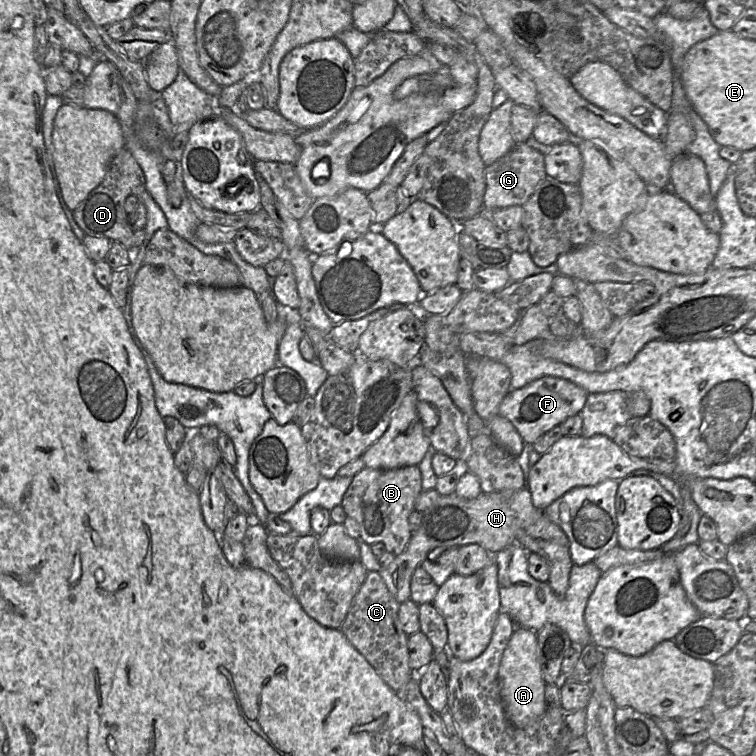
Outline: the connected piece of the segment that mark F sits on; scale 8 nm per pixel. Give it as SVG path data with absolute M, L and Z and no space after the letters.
M544 376L522 388L510 390L500 404L499 415L515 426L525 443L532 445L553 427L559 426L573 415L578 415L588 394L585 389L567 379Z

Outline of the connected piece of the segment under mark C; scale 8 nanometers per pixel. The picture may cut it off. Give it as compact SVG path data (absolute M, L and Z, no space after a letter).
M368 571L339 629L390 689L402 695L405 686L417 674L409 666L407 646L409 636L403 631L399 622L399 607L400 603L390 593L380 574Z

